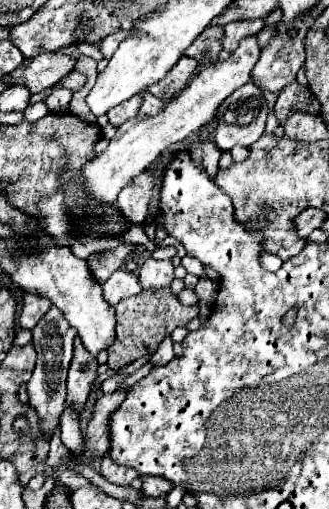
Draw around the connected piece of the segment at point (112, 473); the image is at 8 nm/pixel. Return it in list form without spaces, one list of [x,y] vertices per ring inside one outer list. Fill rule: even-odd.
[[[106,453],[102,457],[102,469],[100,473],[110,481],[110,483],[116,483],[116,485],[130,485],[132,479],[138,477],[138,471],[130,469],[130,467],[124,467],[124,465],[116,465],[110,455]]]

